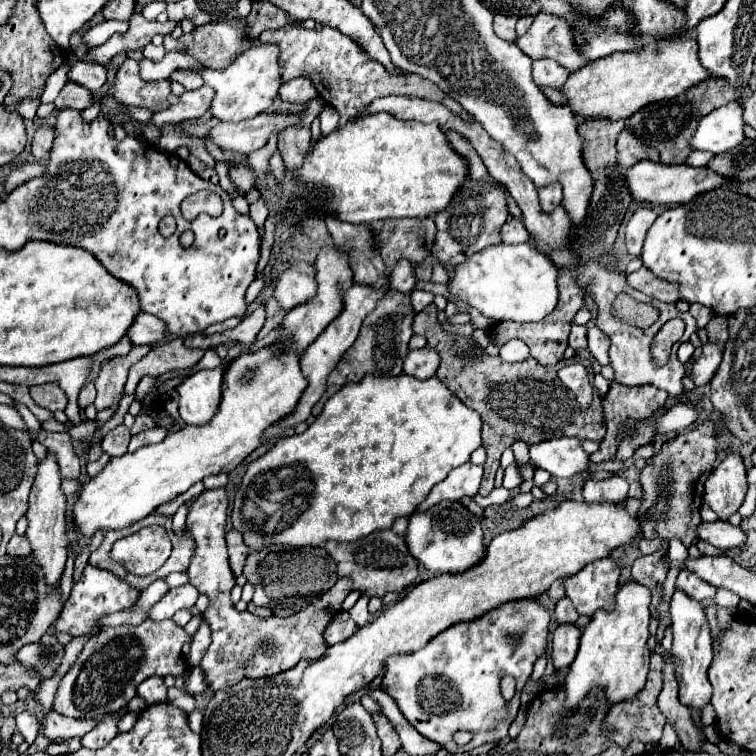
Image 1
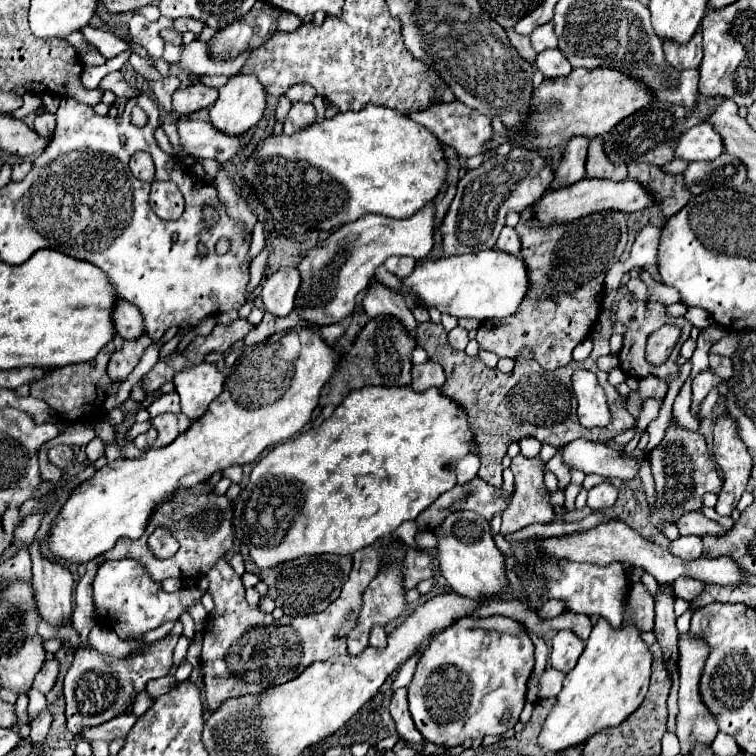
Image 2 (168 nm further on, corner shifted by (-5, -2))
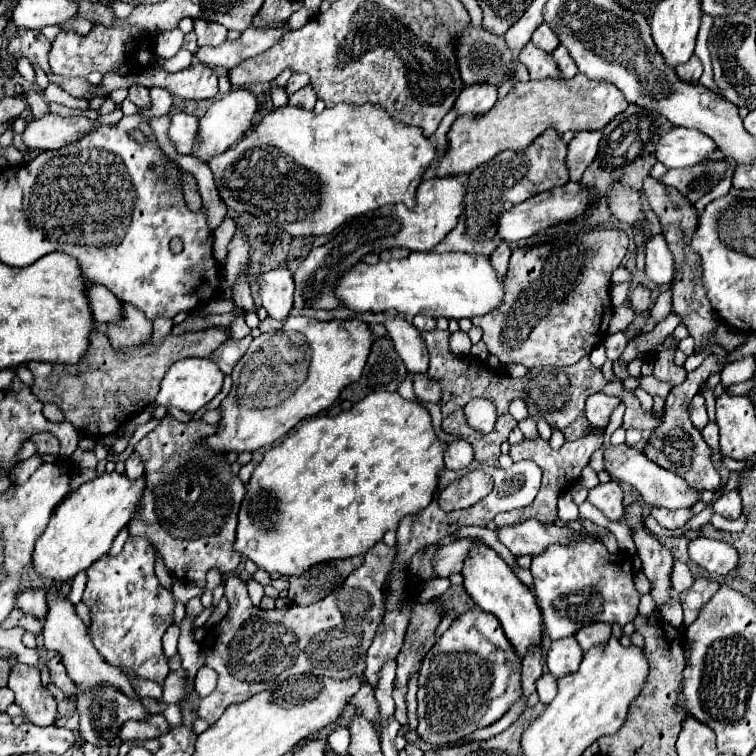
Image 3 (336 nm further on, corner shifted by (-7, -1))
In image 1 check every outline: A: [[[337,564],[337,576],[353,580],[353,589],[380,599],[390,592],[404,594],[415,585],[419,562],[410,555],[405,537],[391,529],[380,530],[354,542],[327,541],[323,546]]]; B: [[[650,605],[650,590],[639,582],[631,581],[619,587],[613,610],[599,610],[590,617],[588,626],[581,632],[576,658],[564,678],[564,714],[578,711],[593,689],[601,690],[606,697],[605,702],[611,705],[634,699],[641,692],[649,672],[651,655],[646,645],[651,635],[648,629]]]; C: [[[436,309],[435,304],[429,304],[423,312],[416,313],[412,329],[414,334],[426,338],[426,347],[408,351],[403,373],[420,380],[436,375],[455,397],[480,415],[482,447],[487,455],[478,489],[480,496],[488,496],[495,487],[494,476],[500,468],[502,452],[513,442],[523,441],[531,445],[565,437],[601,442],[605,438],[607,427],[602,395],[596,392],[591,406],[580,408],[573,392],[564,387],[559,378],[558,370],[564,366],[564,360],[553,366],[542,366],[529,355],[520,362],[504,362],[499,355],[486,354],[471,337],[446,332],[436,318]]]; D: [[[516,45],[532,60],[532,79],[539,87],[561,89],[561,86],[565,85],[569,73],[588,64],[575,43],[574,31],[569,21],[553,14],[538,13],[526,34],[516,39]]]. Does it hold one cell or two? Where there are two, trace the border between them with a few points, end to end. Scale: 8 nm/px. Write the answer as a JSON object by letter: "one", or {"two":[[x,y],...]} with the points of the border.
{"A":"one","B":"one","C":{"two":[[426,347],[431,347],[438,355],[439,363],[436,374]]},"D":{"two":[[532,61],[541,57],[549,57],[557,61],[569,72]]}}

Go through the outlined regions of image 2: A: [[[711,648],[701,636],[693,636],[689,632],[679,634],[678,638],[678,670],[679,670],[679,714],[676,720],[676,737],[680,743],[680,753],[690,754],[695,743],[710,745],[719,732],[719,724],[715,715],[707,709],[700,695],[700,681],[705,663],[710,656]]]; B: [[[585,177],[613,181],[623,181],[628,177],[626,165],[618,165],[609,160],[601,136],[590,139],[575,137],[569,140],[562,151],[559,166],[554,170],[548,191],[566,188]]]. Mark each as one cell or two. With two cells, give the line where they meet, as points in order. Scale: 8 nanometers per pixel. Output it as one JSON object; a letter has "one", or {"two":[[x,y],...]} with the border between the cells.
{"A":"one","B":{"two":[[589,139],[584,163],[586,176]]}}

